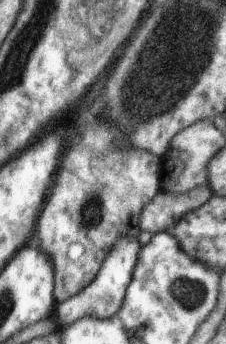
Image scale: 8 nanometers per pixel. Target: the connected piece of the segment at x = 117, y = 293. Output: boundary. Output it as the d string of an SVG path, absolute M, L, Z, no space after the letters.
M129 234L118 237L118 240L114 241L113 248L110 248L109 253L102 261L102 267L98 269L94 279L74 296L55 305L51 315L54 325L63 327L65 324L73 323L81 316L95 316L99 319L112 316L121 305L127 284L131 281L139 248L137 237Z

